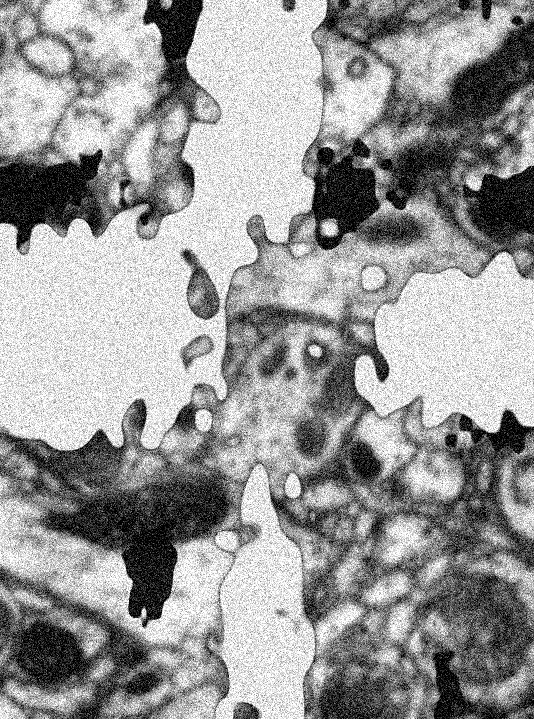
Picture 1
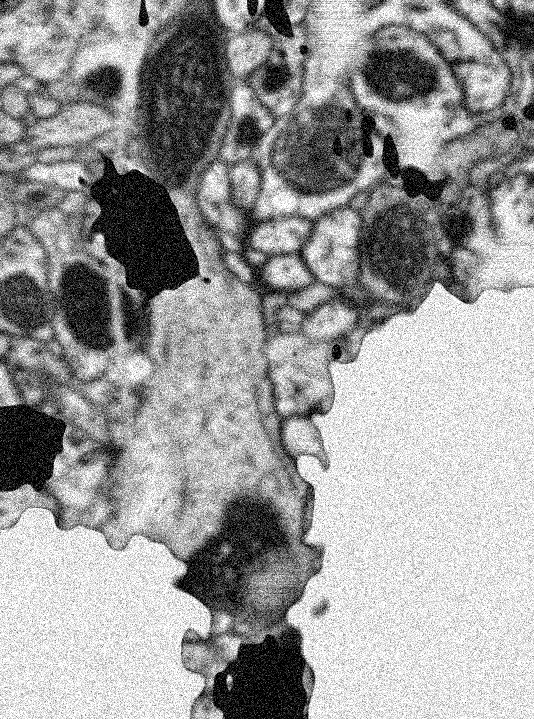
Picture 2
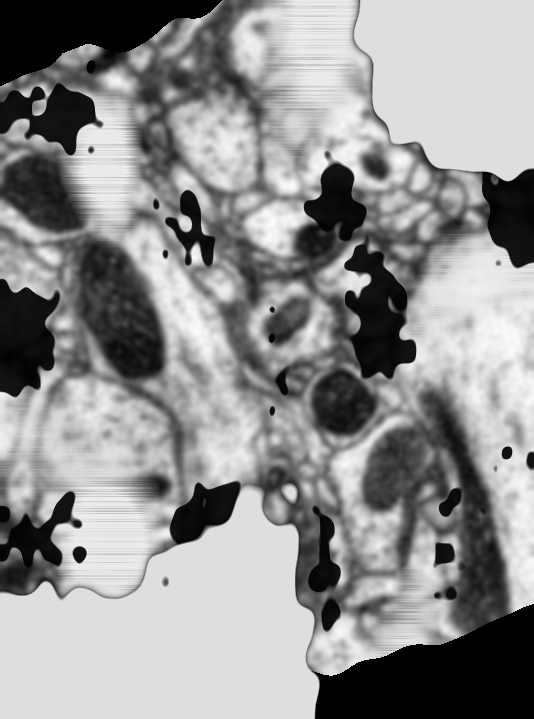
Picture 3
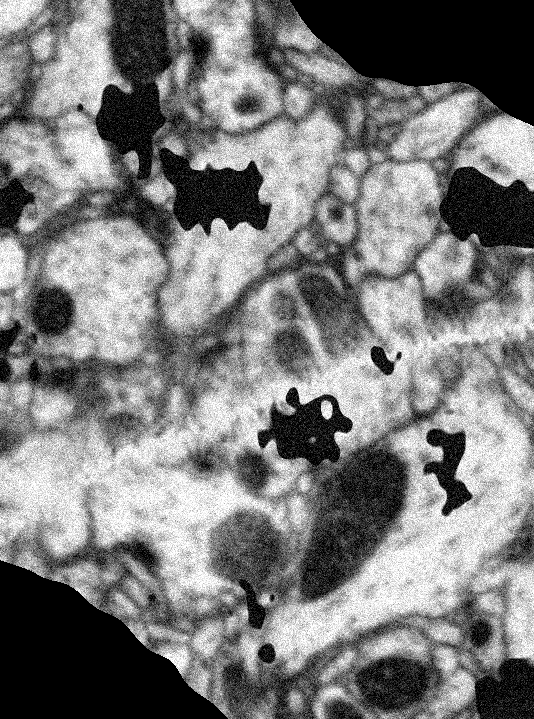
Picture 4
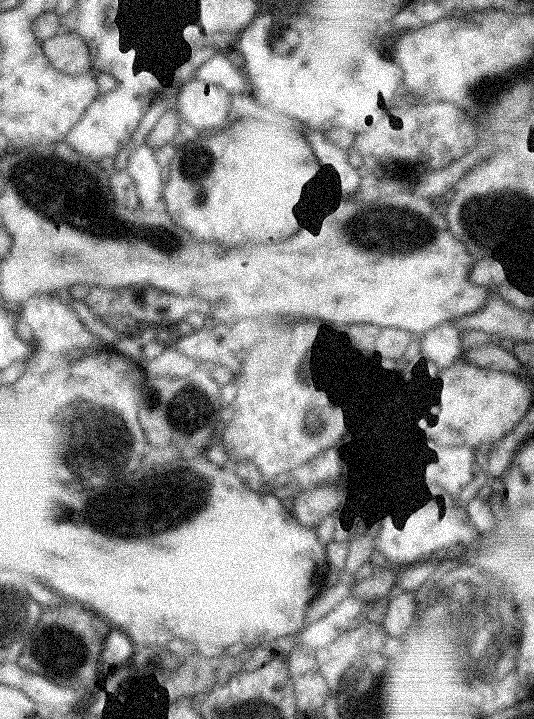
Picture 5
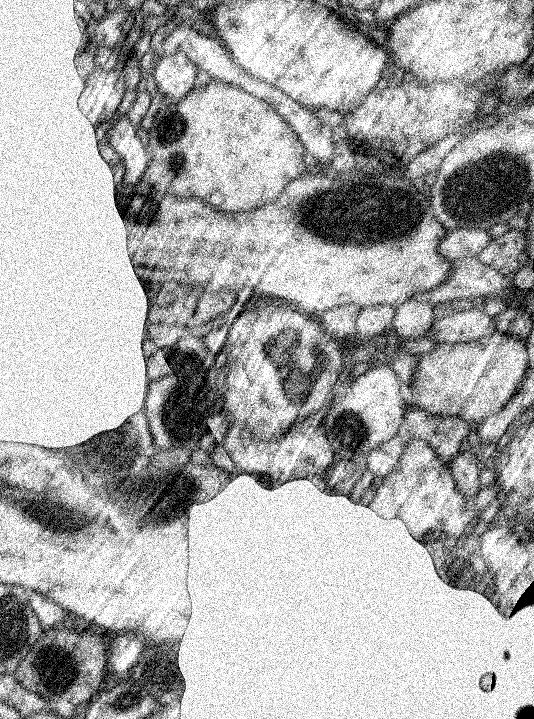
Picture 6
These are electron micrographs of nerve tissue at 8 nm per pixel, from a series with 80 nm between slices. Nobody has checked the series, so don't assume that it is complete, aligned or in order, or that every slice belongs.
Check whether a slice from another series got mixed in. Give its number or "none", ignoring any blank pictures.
2

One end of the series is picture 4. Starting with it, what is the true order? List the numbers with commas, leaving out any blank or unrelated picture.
4, 1, 5, 6, 3

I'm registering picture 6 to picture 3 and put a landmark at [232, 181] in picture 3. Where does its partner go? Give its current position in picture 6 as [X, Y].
[438, 375]

